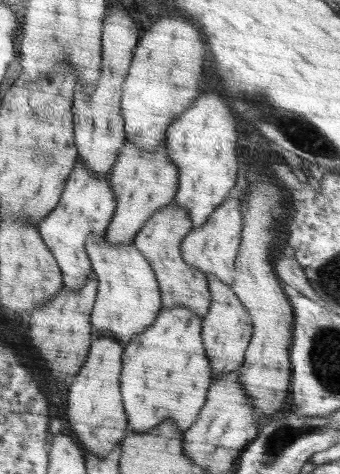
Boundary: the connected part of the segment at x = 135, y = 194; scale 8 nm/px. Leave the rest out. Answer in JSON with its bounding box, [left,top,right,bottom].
[104,140,179,244]

